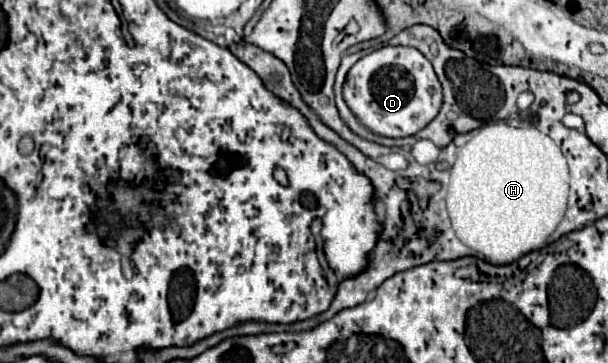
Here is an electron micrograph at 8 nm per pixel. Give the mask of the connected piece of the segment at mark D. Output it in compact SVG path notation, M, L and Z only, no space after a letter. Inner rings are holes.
M383 46L361 58L347 74L343 98L365 128L379 136L403 138L423 130L441 110L443 88L431 62L415 48Z

